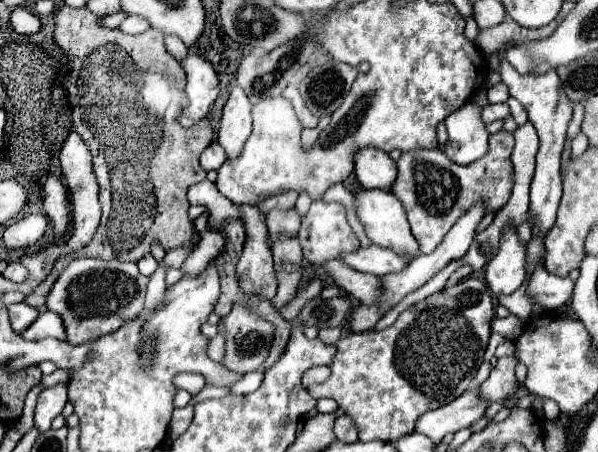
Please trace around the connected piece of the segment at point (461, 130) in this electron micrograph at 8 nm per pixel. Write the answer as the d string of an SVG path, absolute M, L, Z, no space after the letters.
M474 101L464 103L452 115L446 117L448 143L446 155L458 165L470 165L484 157L488 151L488 131L480 119L480 109Z

